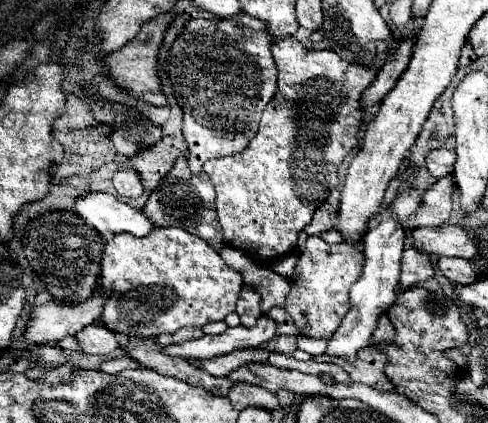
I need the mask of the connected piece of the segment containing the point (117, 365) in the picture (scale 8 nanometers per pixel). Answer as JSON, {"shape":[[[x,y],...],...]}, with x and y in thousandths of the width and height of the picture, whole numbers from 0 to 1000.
{"shape":[[[242,842],[242,846],[217,851],[217,856],[205,861],[205,875],[213,875],[213,879],[246,879],[246,875],[260,870],[295,872],[299,865],[291,865],[287,856],[279,856],[279,851],[266,846],[266,842]]]}

